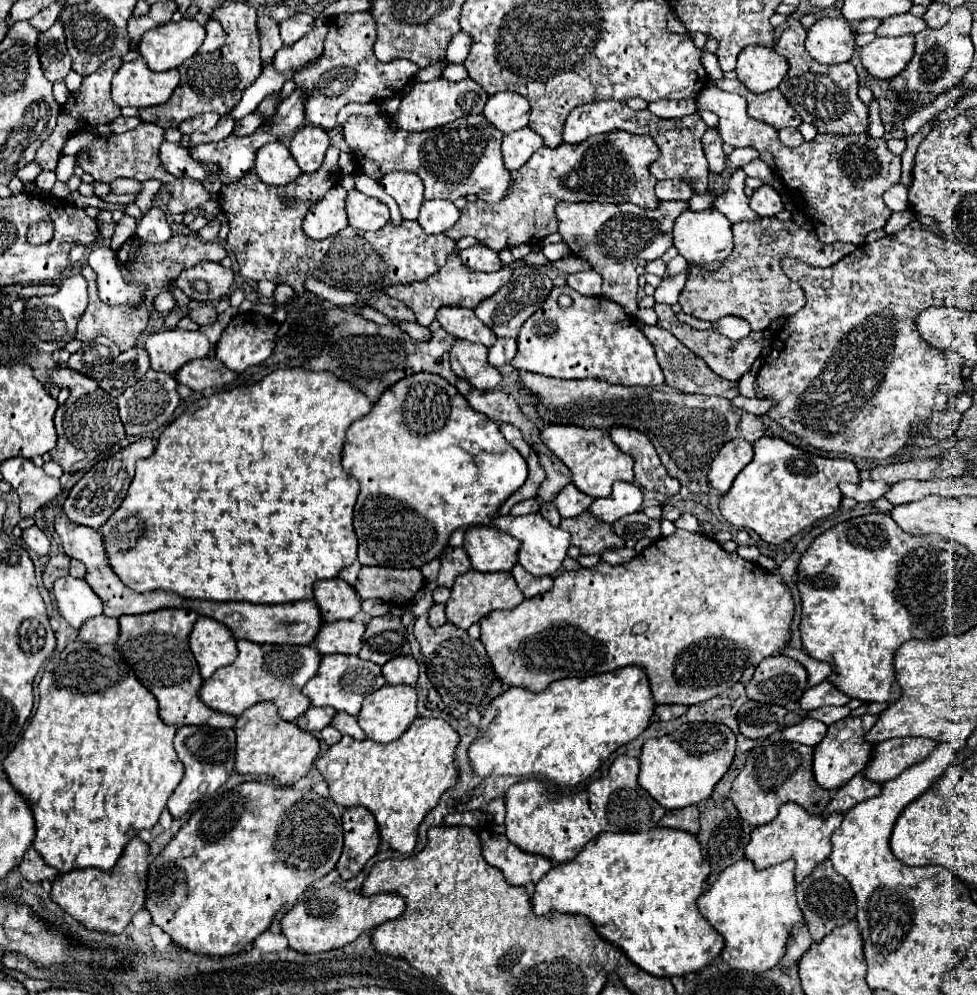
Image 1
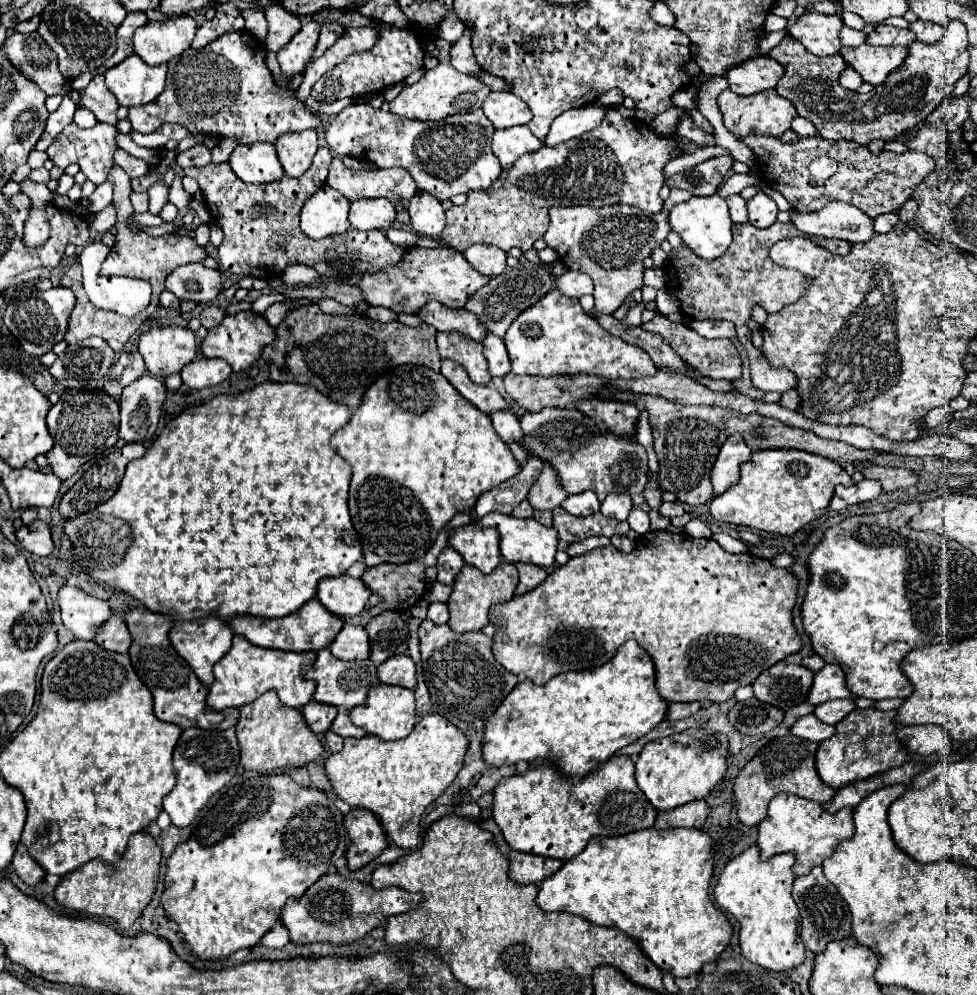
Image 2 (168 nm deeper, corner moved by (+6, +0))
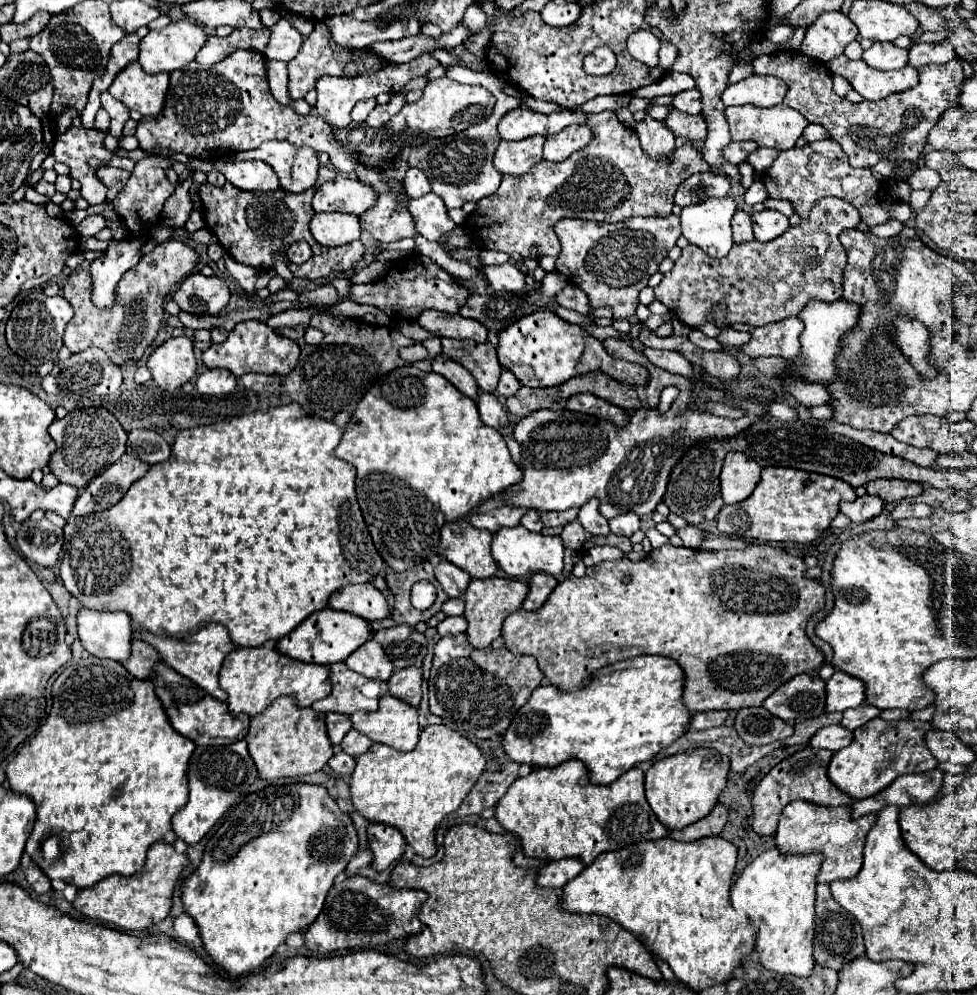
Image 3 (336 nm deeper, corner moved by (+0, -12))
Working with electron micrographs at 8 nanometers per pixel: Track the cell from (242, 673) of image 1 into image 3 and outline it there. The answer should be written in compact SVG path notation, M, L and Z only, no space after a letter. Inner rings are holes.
M266 641L260 647L236 647L222 665L220 687L228 693L228 709L236 717L246 713L250 717L262 713L276 697L290 695L298 701L298 707L310 707L314 701L324 699L332 687L328 681L328 665L312 665L290 659L276 651L274 641Z

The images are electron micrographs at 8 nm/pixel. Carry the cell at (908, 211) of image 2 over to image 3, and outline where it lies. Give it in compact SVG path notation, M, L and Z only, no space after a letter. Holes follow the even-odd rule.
M920 189L920 191L912 191L908 205L914 211L914 215L918 215L926 207L928 201L930 201L930 191L928 189Z

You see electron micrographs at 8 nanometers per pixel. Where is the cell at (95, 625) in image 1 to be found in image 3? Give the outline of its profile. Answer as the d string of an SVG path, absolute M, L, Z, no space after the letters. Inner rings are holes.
M132 639L132 653L126 661L122 661L122 665L126 667L126 671L130 671L134 677L146 679L152 673L154 663L160 661L160 655L156 649L152 649L148 643L144 643L142 639Z

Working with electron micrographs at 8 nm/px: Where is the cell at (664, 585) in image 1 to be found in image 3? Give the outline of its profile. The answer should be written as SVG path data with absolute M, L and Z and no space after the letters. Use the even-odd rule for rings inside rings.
M670 543L652 549L650 559L640 559L640 561L630 561L630 559L618 559L618 561L602 561L598 565L592 565L586 569L584 577L570 577L562 583L556 585L556 589L550 593L546 603L538 611L524 611L518 609L506 617L502 625L502 637L506 641L506 649L518 655L532 655L538 661L538 667L544 673L546 683L556 685L560 691L576 691L580 685L586 683L590 673L596 673L598 669L624 661L628 657L636 655L666 655L674 661L684 671L684 705L688 711L698 713L698 711L714 711L714 709L726 709L726 711L738 711L742 707L758 707L762 701L774 693L780 685L790 681L794 675L808 673L822 663L822 653L812 645L812 641L806 637L806 621L812 613L824 607L824 587L816 579L806 579L804 577L806 565L802 557L792 557L784 553L780 547L770 547L770 545L758 545L750 543L746 549L728 549L728 551L704 551L704 549L688 549L688 547L674 547Z

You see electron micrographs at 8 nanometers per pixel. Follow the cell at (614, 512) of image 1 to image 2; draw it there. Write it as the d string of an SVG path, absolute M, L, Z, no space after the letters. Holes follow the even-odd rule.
M610 493L604 501L602 501L602 515L604 517L612 517L618 521L626 521L628 513L632 509L632 499L628 495L618 495L618 493Z

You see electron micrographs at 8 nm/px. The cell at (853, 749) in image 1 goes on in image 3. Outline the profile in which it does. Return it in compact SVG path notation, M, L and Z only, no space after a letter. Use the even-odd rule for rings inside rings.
M880 717L854 729L854 739L848 747L836 751L828 765L830 781L852 799L872 797L886 789L896 777L908 773L926 773L938 767L938 761L924 747L924 733L930 729L924 721L884 721Z

